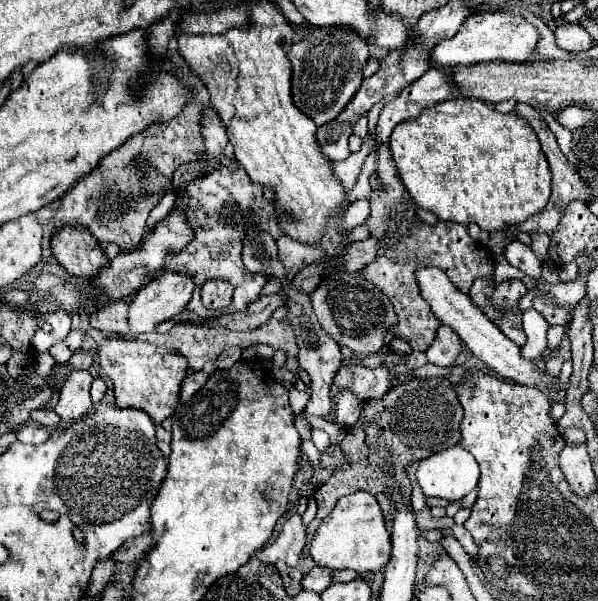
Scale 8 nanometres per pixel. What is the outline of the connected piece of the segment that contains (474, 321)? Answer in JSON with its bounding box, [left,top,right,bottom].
[416,266,570,390]

